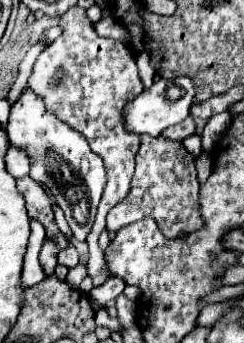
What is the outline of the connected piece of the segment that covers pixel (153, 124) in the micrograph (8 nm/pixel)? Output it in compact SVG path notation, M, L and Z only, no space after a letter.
M175 76L175 78L159 78L155 84L147 90L143 90L127 108L125 108L125 122L127 128L135 134L151 134L159 136L163 128L173 126L181 120L185 120L191 114L191 106L195 102L195 84L187 76Z

